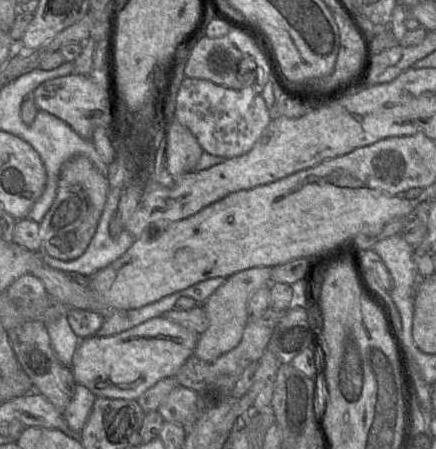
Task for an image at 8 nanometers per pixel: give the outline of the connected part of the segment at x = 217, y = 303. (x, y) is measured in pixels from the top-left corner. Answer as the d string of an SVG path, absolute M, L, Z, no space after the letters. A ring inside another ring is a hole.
M253 267L239 271L227 280L203 303L209 318L209 327L199 335L194 354L206 362L214 362L238 346L247 324L247 305L251 295L271 284L272 267Z

